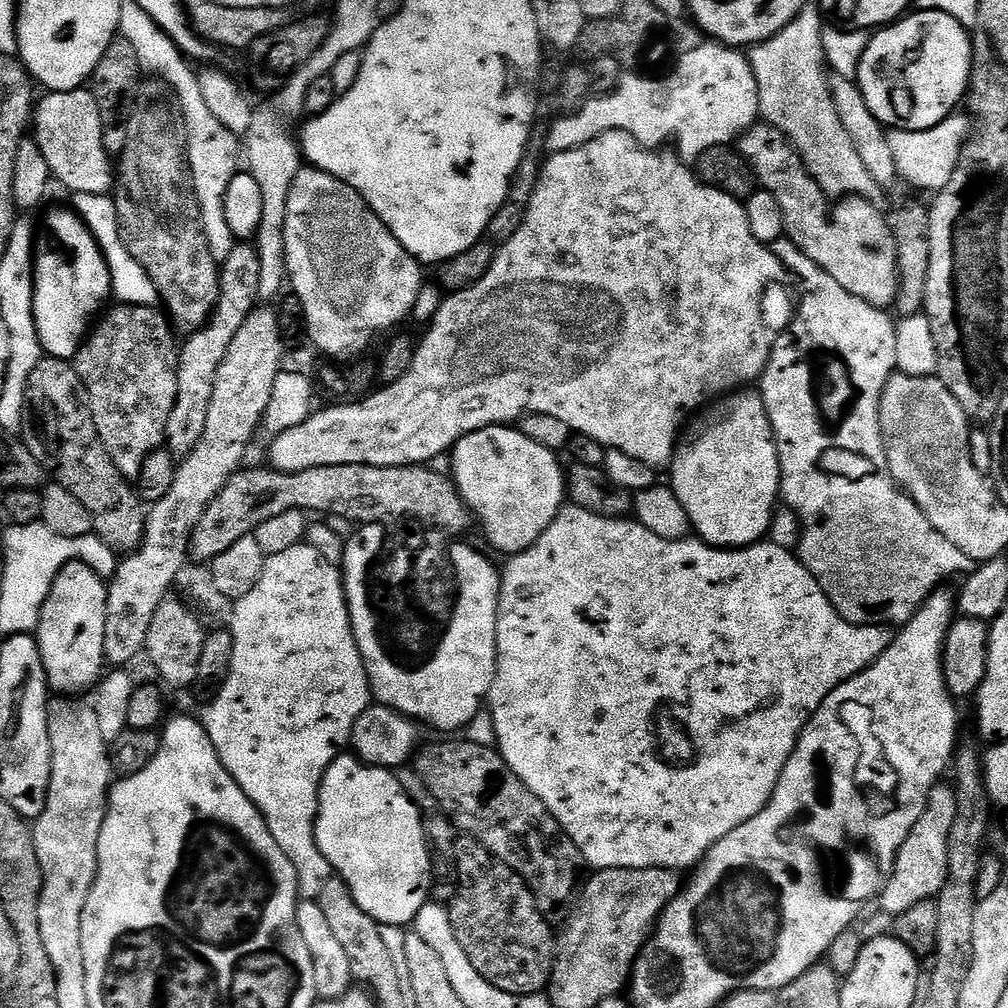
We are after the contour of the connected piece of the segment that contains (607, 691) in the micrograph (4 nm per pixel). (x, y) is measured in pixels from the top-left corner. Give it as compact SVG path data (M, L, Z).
M565 506L550 522L548 529L540 535L538 542L534 542L524 552L515 553L512 560L502 568L500 577L500 605L496 619L496 677L492 689L486 697L487 707L492 714L494 730L496 731L495 747L500 756L514 770L514 774L523 782L533 794L548 807L549 814L556 819L561 833L578 846L584 855L584 863L589 869L601 868L671 868L673 870L695 869L696 865L704 859L704 855L713 848L730 830L738 830L738 826L745 824L754 814L758 814L766 806L766 802L774 794L778 786L778 778L784 773L786 762L794 750L800 737L800 731L808 725L808 720L822 706L826 697L835 690L839 684L844 684L854 678L859 672L865 672L874 661L890 646L894 632L891 627L883 624L851 624L842 619L836 612L836 607L829 602L822 586L806 570L799 555L787 552L780 544L747 544L744 548L713 548L711 544L704 543L699 538L685 538L682 540L667 540L658 538L658 534L650 534L646 526L637 524L632 518L606 518L598 514L590 514L590 510L582 510L575 506Z

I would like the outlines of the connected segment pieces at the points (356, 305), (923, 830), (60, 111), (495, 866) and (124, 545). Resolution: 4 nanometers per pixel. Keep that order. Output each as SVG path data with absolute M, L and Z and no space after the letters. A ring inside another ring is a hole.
M311 166L301 167L294 186L290 186L290 202L286 202L286 276L291 291L302 302L308 327L307 339L320 352L336 360L352 362L383 332L391 333L416 308L424 272L419 260L410 255L394 238L382 218L346 182Z
M941 782L930 790L928 802L906 842L898 850L895 861L887 873L884 887L878 893L878 905L888 918L898 914L906 914L910 906L918 906L918 902L931 900L939 896L942 886L948 877L946 866L946 842L950 842L950 826L954 826L956 813L956 789Z
M87 87L72 92L48 92L39 97L34 108L34 139L57 181L60 180L72 194L106 196L114 188L114 164L104 145L102 114L98 102Z
M461 835L452 851L456 886L447 905L454 934L474 970L498 990L515 996L539 996L552 977L556 937L549 917L540 913L528 883L473 838Z
M41 359L40 364L30 374L28 389L24 395L24 427L22 429L24 445L34 454L36 461L44 467L45 473L55 483L61 484L92 515L92 530L106 546L110 546L117 554L131 554L139 548L144 540L144 522L146 508L137 489L114 466L110 454L102 446L98 438L98 430L94 426L94 418L90 410L88 395L84 383L78 378L75 367L67 360Z

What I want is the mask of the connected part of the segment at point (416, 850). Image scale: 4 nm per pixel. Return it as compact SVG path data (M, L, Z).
M341 754L337 756L335 762L326 770L326 774L320 783L320 797L318 798L318 810L316 811L316 845L320 853L330 862L333 873L350 886L350 894L354 894L354 902L370 918L374 918L376 923L381 926L394 926L395 928L404 928L411 925L416 919L418 910L422 910L424 904L429 903L430 893L433 891L432 883L432 854L428 850L428 839L424 836L424 827L420 821L420 812L416 809L416 804L402 790L398 782L395 771L386 768L375 768L372 764L363 763L359 756L355 754Z

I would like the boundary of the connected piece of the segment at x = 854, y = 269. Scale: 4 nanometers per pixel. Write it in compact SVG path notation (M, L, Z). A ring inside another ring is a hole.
M757 122L751 128L747 128L743 136L738 140L738 151L742 158L752 167L752 173L756 175L756 183L763 191L774 194L778 198L778 206L784 211L784 236L806 254L819 268L826 270L838 286L856 298L862 298L870 306L891 309L896 302L896 295L900 289L900 272L896 269L896 243L892 226L887 215L884 216L875 207L871 200L865 200L863 196L846 196L837 199L835 203L821 190L818 182L806 170L806 166L800 160L796 149L788 142L787 136L779 132L773 124Z

